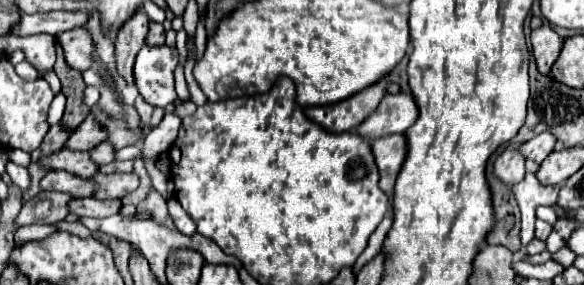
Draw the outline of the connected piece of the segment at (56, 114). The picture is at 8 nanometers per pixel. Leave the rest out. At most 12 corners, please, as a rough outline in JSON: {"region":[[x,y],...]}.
{"region":[[60,92],[48,112],[48,126],[60,122],[66,98]]}

